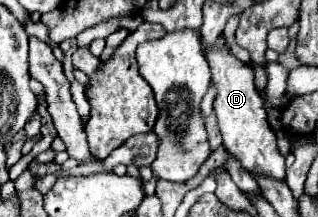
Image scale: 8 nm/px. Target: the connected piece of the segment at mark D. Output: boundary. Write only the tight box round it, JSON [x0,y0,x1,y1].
[202,34,286,180]

